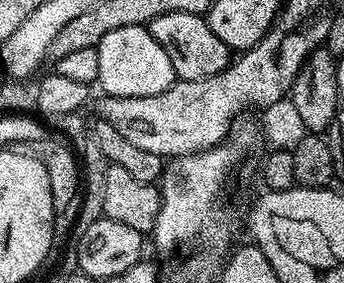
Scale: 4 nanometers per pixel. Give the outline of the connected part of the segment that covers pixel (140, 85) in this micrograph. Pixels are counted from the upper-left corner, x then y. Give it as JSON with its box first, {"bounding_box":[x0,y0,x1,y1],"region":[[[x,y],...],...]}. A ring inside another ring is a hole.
{"bounding_box":[96,25,177,98],"region":[[[145,25],[122,26],[122,30],[110,30],[106,38],[96,45],[98,50],[98,88],[104,96],[117,96],[118,98],[150,98],[150,94],[162,94],[177,79],[174,66],[170,66],[170,57],[166,50],[154,42]]]}

